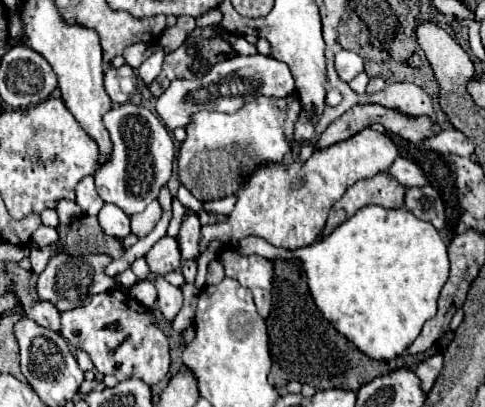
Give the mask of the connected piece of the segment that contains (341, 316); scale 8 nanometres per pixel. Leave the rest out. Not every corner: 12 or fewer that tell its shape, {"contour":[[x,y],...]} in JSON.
{"contour":[[365,206],[299,250],[323,316],[391,360],[435,316],[447,248],[411,212]]}

